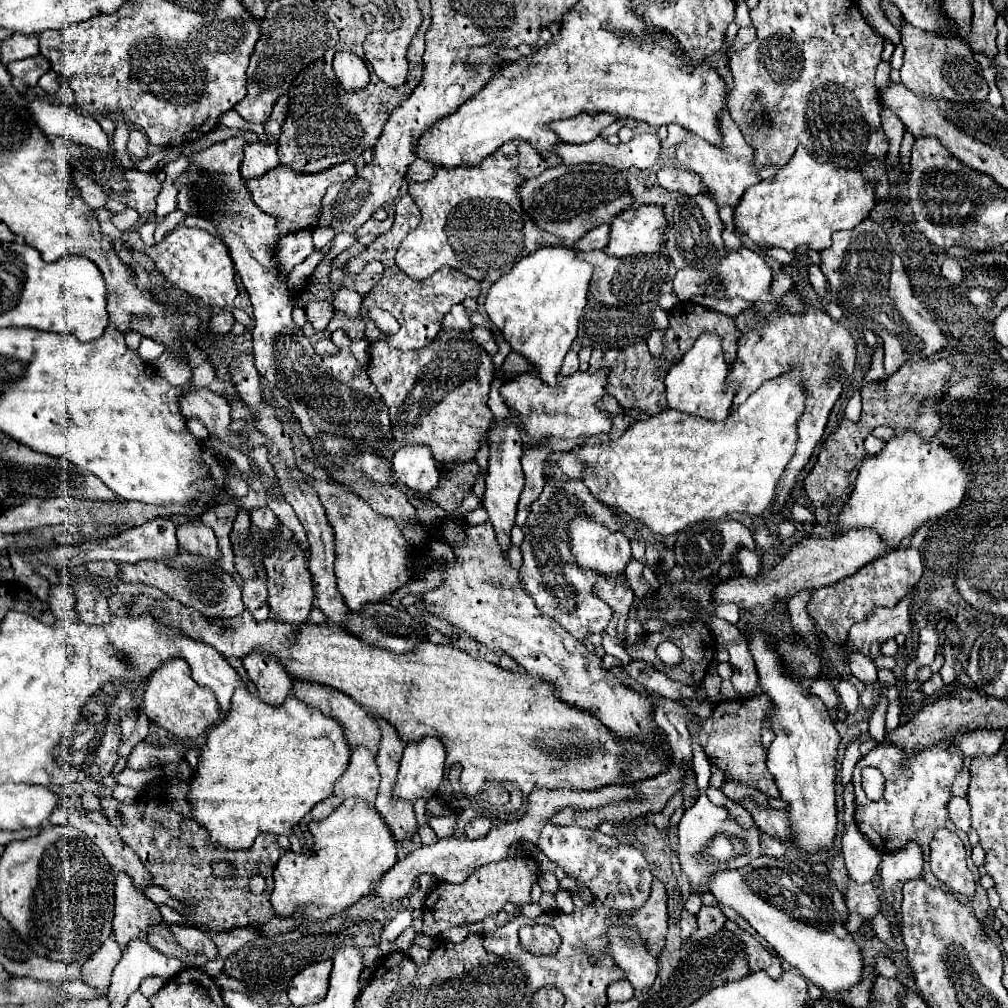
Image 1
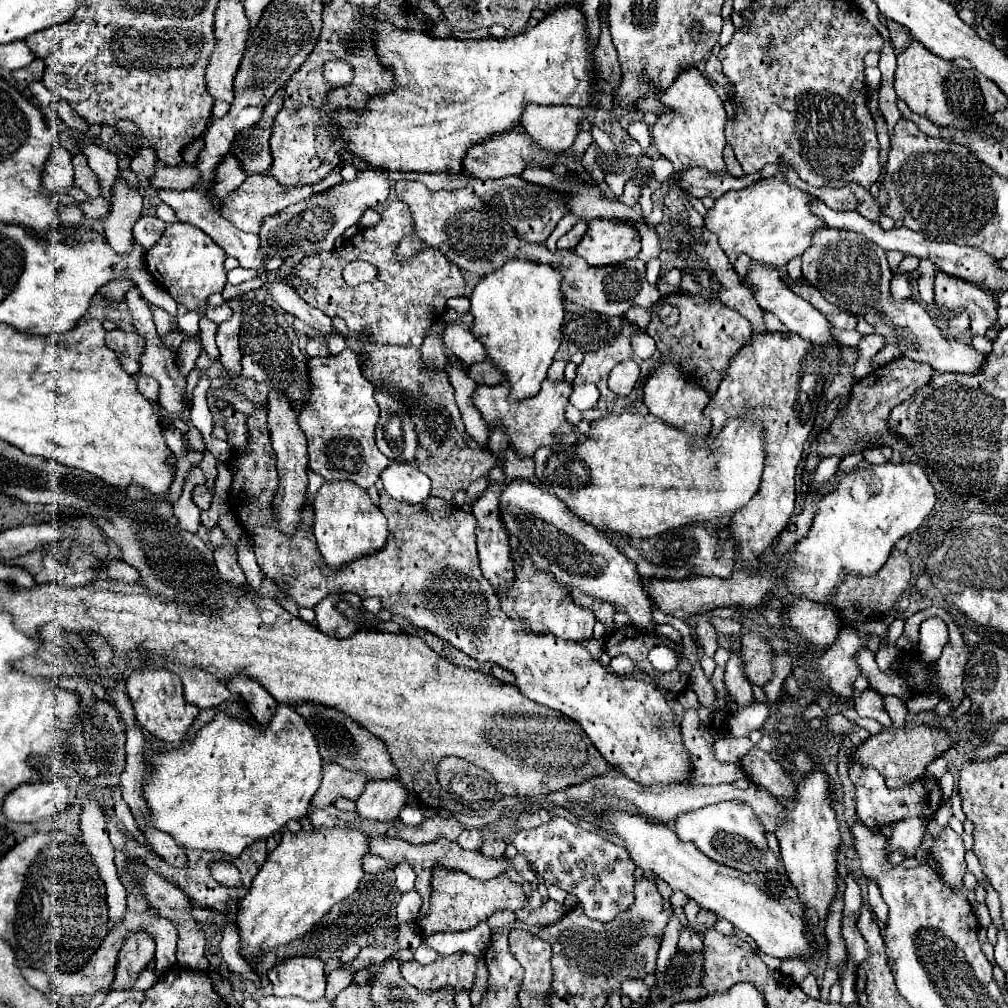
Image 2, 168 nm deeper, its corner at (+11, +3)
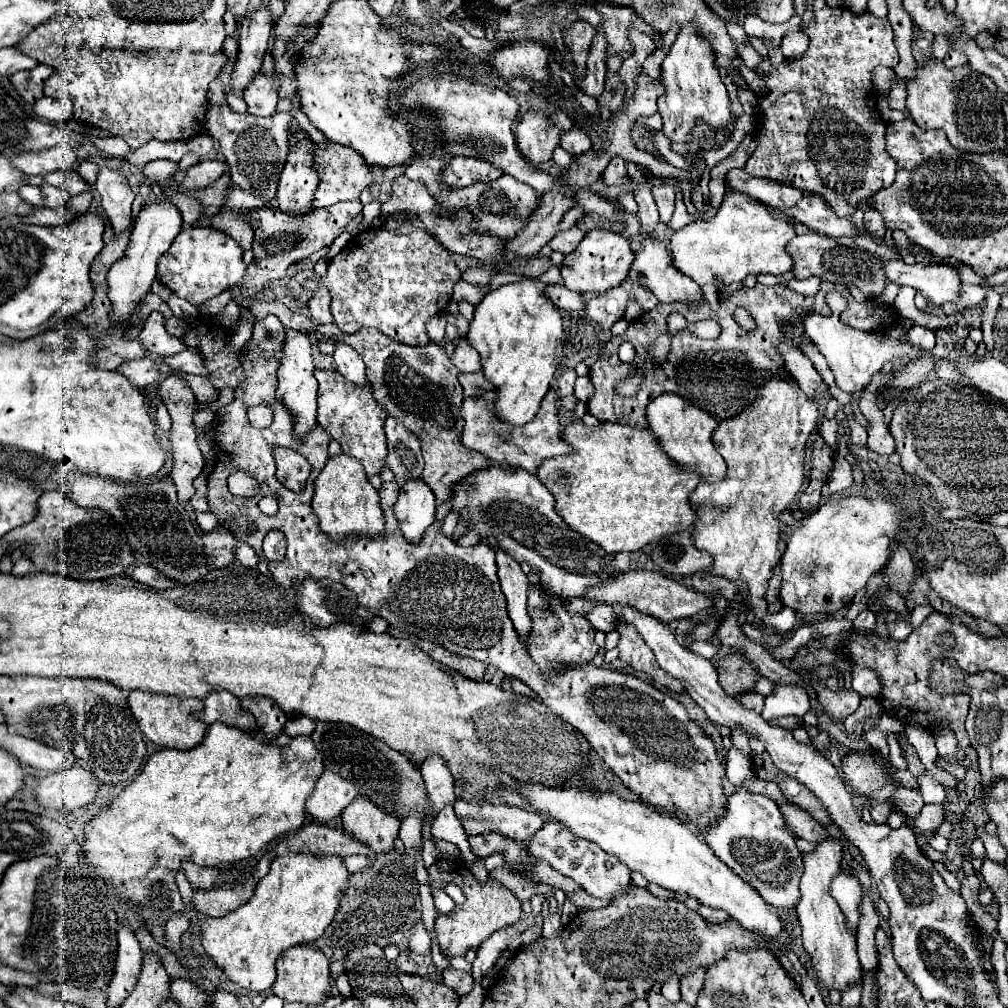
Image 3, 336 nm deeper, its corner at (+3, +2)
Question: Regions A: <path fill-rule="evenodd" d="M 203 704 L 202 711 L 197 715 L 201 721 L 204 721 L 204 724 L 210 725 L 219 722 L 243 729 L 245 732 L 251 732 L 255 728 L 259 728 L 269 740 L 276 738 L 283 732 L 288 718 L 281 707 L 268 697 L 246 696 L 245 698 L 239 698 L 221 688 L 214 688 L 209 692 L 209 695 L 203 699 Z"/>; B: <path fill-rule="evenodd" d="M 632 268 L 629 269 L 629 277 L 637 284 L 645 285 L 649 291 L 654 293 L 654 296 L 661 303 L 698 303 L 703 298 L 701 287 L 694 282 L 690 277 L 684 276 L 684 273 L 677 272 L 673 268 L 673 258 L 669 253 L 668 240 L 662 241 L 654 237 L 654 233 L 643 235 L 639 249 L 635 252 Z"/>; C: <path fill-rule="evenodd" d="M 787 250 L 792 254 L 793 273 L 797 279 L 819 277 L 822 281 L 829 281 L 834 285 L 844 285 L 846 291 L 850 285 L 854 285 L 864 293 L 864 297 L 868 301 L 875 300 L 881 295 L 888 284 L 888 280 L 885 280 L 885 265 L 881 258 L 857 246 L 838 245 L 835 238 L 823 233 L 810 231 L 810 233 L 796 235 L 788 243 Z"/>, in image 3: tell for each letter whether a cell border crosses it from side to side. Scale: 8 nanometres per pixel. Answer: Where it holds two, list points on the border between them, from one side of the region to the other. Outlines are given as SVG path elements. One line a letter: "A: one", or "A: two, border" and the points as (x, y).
A: two, border (241, 698), (240, 705), (254, 717), (257, 727)
B: one
C: one

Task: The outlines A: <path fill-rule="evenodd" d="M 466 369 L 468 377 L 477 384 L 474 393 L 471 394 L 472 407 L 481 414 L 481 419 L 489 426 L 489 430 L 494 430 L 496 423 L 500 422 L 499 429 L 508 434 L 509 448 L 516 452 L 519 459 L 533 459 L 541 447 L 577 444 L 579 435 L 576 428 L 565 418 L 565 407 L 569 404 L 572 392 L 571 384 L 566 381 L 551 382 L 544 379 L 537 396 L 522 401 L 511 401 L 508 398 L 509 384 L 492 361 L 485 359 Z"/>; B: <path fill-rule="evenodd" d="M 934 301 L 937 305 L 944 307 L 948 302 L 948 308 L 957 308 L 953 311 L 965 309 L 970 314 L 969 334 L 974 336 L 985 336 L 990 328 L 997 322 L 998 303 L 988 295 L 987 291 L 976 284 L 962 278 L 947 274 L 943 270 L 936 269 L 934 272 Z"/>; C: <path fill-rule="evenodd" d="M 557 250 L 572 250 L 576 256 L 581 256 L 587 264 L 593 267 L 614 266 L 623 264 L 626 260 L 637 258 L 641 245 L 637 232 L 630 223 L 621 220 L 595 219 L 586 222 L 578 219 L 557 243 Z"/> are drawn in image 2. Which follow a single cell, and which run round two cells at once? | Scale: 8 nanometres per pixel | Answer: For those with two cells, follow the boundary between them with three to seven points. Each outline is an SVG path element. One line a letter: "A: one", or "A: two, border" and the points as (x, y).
A: two, border (504, 381), (494, 385), (477, 385)
B: one
C: two, border (588, 222), (585, 232), (573, 247), (573, 251)

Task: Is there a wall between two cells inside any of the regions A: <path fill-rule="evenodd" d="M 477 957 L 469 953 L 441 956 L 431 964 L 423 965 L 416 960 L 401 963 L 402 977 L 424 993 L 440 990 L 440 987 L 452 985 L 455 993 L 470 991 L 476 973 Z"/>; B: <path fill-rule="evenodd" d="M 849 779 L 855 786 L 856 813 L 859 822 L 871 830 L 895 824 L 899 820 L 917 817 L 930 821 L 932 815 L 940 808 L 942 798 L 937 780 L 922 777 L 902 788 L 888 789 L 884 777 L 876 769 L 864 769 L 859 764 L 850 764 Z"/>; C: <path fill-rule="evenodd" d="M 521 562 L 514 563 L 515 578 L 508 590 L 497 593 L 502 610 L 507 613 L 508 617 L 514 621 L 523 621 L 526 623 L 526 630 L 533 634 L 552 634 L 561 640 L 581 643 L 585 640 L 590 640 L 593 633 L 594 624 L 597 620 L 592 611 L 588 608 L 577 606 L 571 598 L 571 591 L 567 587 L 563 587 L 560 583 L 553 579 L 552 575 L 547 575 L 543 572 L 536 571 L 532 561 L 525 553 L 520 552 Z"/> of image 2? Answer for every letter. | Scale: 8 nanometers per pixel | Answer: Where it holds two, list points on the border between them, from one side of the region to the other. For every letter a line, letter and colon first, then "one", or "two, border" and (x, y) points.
A: one
B: one
C: one

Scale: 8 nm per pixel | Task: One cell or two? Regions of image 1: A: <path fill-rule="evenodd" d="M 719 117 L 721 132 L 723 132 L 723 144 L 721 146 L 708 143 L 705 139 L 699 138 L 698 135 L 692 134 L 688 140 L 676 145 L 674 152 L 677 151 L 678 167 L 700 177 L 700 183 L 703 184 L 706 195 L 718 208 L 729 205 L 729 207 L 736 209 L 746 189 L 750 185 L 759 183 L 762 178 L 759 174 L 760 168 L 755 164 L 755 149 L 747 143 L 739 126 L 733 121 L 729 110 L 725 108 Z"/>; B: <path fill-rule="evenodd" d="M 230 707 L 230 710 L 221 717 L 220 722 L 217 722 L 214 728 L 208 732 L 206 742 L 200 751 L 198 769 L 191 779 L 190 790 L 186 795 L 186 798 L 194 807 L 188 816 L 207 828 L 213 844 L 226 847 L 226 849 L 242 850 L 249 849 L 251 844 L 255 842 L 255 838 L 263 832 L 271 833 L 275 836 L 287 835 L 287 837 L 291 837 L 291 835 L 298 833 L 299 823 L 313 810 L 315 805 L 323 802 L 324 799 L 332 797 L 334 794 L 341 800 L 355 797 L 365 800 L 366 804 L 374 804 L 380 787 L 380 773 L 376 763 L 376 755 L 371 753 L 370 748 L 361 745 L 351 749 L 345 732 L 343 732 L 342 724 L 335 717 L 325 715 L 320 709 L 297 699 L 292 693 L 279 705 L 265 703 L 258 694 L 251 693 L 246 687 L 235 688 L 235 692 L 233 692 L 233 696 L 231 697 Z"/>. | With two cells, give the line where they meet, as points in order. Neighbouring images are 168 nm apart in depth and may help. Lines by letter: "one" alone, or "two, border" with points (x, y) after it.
A: one
B: two, border (352, 749), (348, 765), (334, 783), (334, 793)

